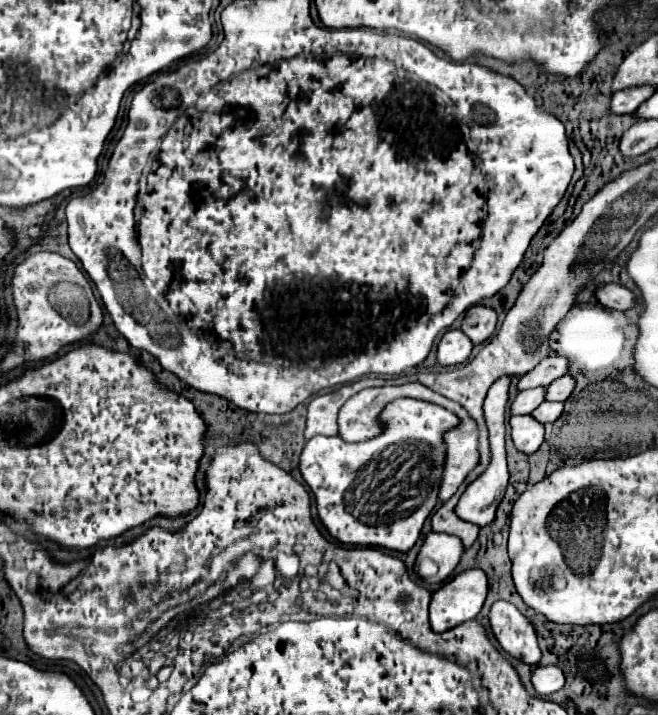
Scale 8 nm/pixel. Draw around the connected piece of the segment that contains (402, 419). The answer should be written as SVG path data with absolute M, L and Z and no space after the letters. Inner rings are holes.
M396 399L388 403L380 419L384 421L384 433L364 443L344 443L338 435L312 437L300 455L300 473L314 493L318 517L330 537L346 545L382 547L406 553L418 541L426 517L438 503L438 477L444 465L442 435L460 421L444 407L418 399ZM364 467L372 467L372 475L364 473Z

